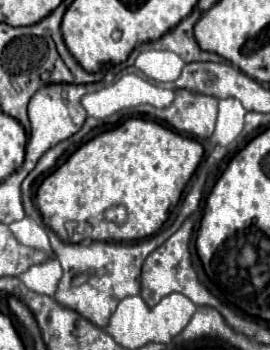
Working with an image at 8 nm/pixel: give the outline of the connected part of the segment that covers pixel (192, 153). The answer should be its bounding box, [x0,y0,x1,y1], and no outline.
[36,117,204,243]

